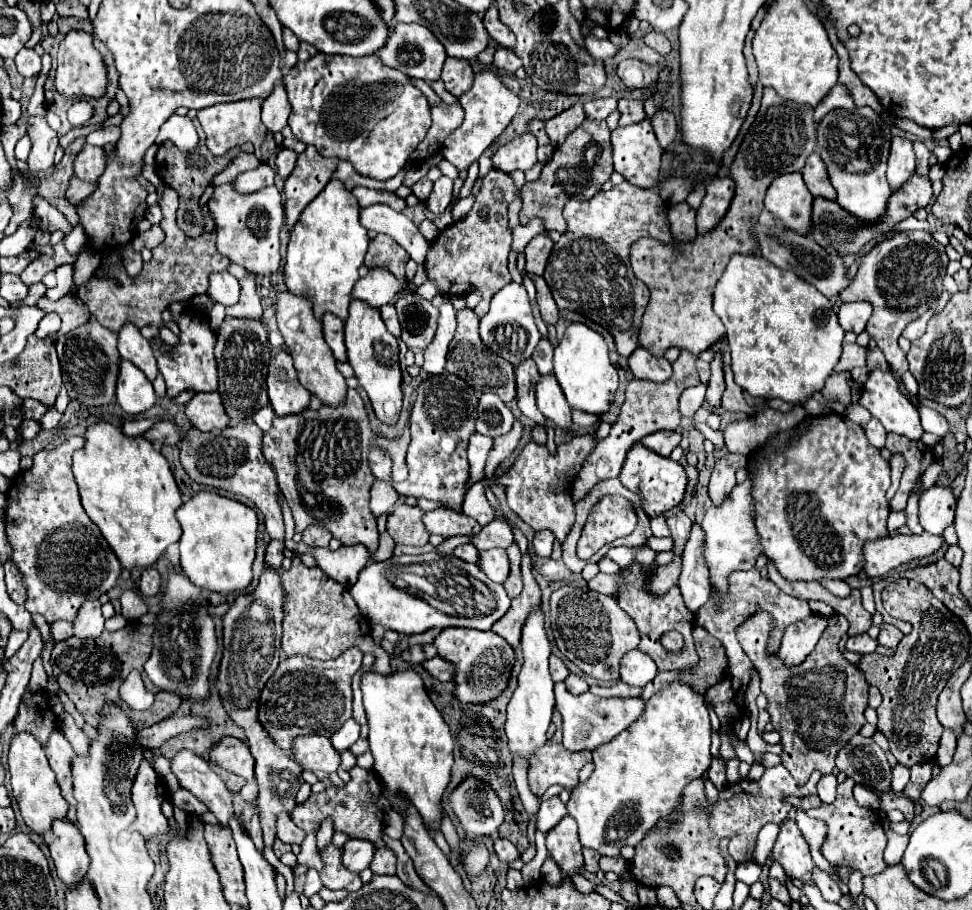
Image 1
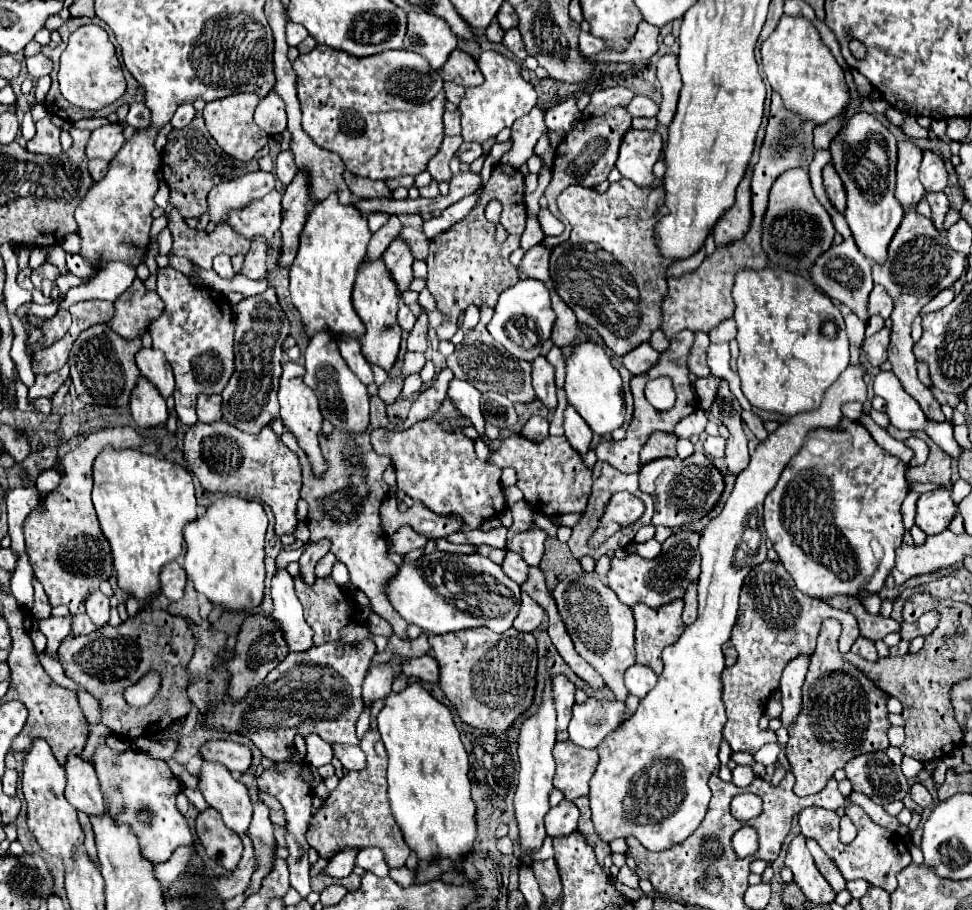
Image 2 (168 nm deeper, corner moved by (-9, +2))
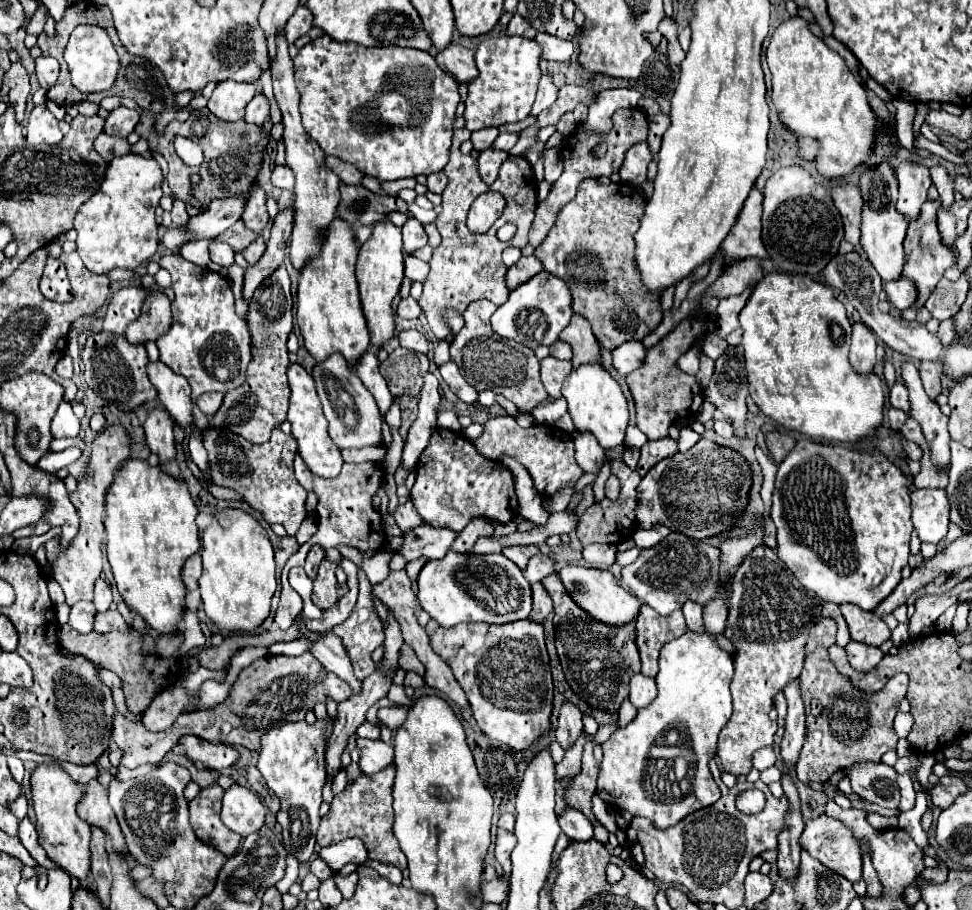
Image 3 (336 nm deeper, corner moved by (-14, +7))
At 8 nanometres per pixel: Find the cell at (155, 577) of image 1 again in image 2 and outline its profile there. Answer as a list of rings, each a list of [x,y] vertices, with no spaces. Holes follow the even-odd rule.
[[[169,562],[167,566],[163,566],[159,580],[161,580],[161,592],[169,598],[169,600],[181,600],[183,596],[183,588],[185,588],[185,570],[177,564],[177,562]]]

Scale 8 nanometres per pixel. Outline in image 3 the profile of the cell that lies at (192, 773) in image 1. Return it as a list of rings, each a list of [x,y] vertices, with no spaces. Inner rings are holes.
[[[234,785],[224,793],[222,799],[222,823],[238,833],[240,837],[248,837],[262,829],[264,817],[268,813],[268,807],[260,801],[260,797],[240,785]]]

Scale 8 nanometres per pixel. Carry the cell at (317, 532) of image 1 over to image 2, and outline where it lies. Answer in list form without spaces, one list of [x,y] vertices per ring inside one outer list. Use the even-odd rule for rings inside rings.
[[[319,540],[319,542],[311,542],[305,546],[303,550],[303,556],[299,558],[299,564],[301,564],[301,574],[303,574],[303,580],[305,582],[313,582],[315,578],[315,564],[319,558],[323,558],[327,552],[331,550],[331,542],[329,540]]]

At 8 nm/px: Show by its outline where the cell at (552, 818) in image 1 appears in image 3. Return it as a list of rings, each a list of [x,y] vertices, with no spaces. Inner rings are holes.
[[[568,807],[558,815],[558,821],[560,821],[562,833],[566,833],[572,841],[590,841],[592,839],[592,823],[580,811],[574,811]]]

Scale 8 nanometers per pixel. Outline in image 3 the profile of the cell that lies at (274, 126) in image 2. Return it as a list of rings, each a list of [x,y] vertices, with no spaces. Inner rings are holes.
[[[254,95],[254,99],[246,105],[244,121],[246,123],[254,123],[254,125],[262,125],[268,117],[270,117],[268,99],[264,95]]]

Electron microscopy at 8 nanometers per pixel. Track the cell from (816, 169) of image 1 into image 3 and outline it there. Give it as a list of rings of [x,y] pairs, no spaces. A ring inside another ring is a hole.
[[[852,185],[836,187],[832,191],[832,201],[834,201],[834,205],[840,211],[842,221],[844,221],[844,233],[846,233],[844,239],[854,245],[854,253],[862,255],[862,247],[860,247],[860,215],[862,215],[864,199],[860,195],[860,189],[852,187]]]

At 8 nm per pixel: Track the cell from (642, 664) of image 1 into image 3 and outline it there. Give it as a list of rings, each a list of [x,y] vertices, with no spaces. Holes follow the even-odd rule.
[[[634,675],[634,679],[630,681],[630,703],[636,709],[644,709],[646,705],[650,705],[656,697],[656,683],[650,677],[644,675]]]

